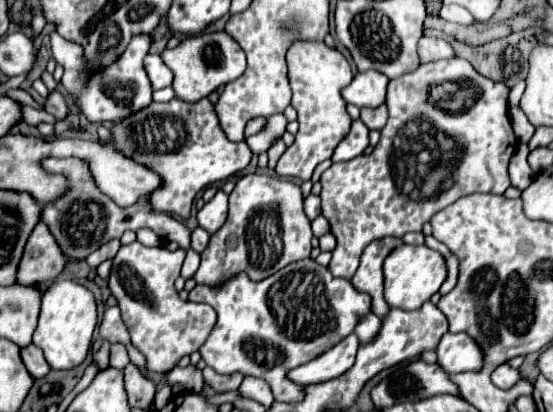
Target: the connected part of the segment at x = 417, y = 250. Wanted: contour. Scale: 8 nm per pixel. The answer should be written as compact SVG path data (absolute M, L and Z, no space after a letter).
M411 244L395 248L387 256L383 272L385 272L385 300L389 306L401 310L417 310L419 306L423 306L423 302L427 302L439 290L439 286L447 276L445 260L439 252L427 246L411 246Z

